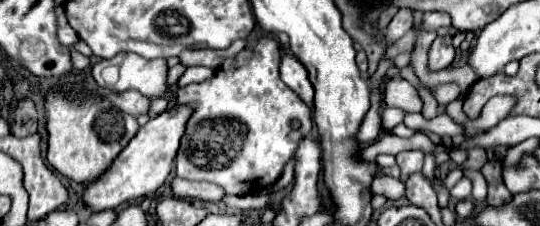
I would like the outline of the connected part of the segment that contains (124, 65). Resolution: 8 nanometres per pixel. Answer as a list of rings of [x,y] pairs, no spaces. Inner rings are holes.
[[[121,53],[113,59],[101,59],[91,69],[93,79],[101,87],[109,87],[111,91],[127,91],[135,89],[145,97],[161,97],[167,87],[167,63],[165,59],[145,59],[135,53]],[[107,65],[119,67],[119,81],[115,85],[105,85],[101,79],[101,69]]]

